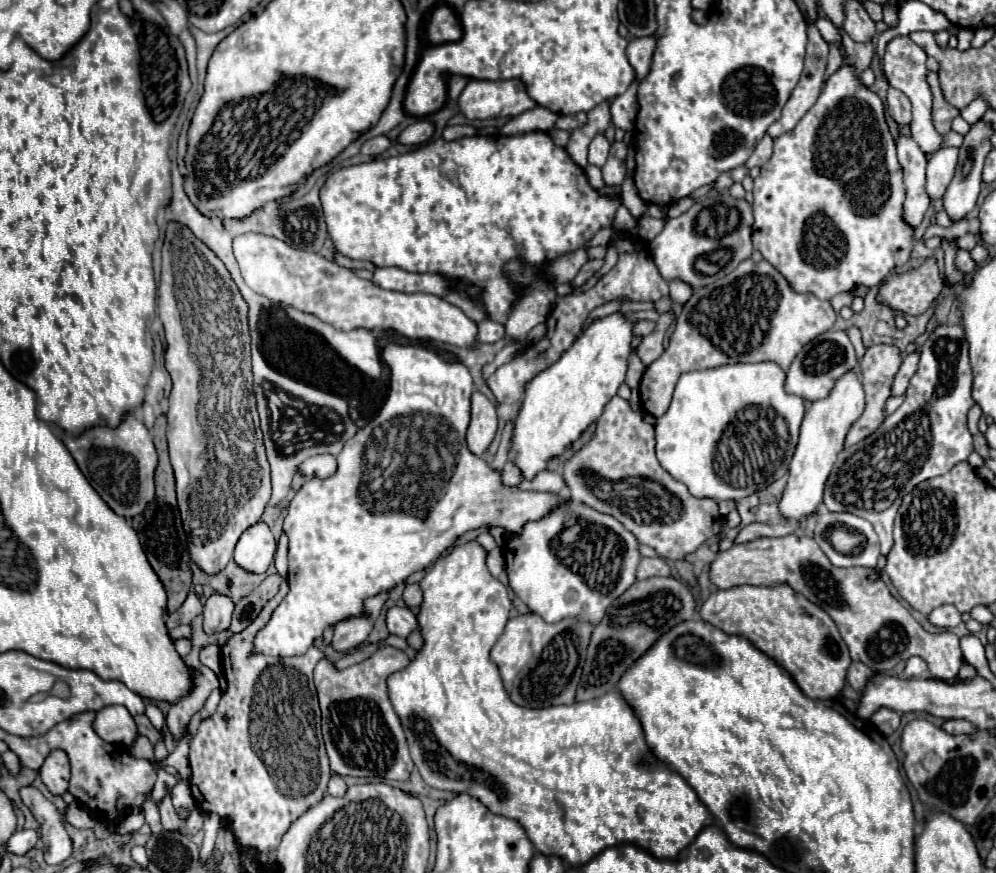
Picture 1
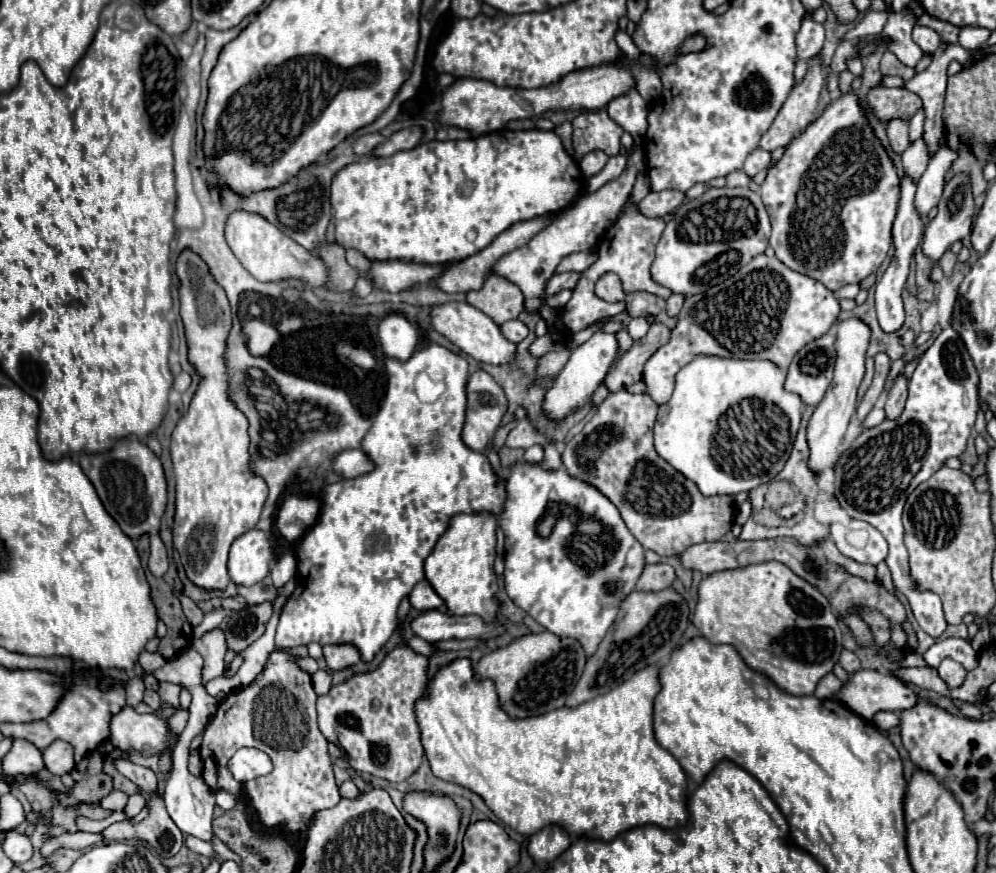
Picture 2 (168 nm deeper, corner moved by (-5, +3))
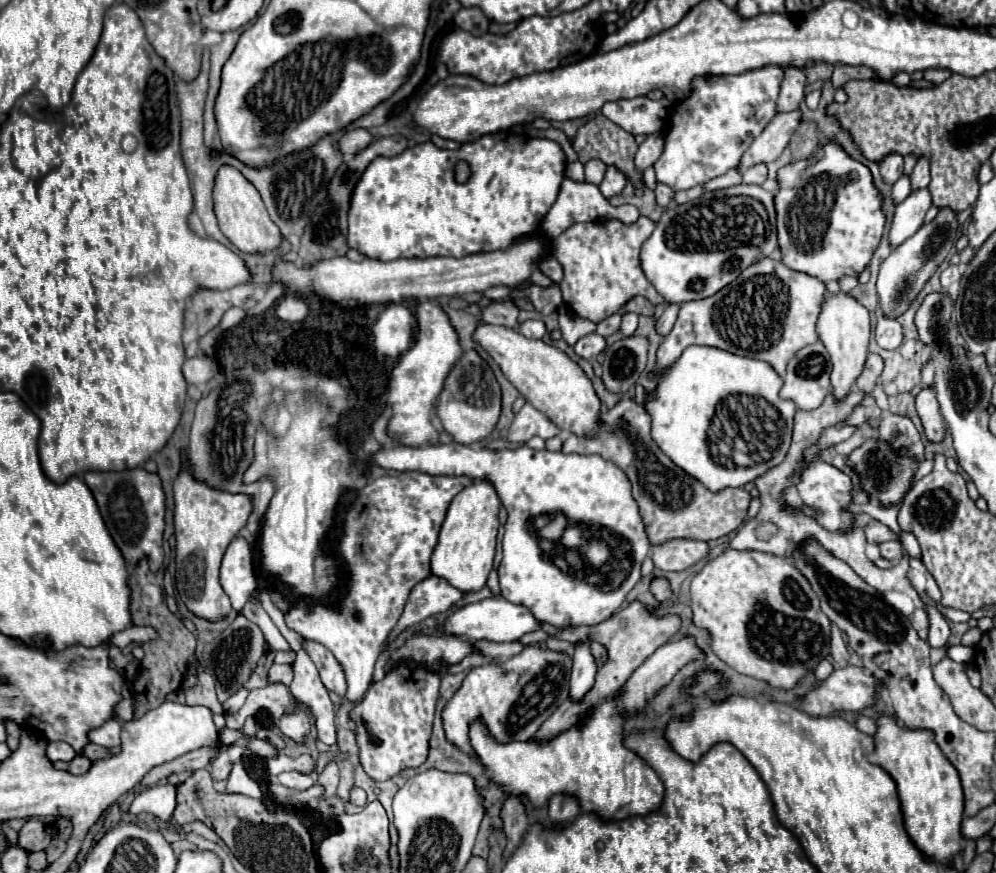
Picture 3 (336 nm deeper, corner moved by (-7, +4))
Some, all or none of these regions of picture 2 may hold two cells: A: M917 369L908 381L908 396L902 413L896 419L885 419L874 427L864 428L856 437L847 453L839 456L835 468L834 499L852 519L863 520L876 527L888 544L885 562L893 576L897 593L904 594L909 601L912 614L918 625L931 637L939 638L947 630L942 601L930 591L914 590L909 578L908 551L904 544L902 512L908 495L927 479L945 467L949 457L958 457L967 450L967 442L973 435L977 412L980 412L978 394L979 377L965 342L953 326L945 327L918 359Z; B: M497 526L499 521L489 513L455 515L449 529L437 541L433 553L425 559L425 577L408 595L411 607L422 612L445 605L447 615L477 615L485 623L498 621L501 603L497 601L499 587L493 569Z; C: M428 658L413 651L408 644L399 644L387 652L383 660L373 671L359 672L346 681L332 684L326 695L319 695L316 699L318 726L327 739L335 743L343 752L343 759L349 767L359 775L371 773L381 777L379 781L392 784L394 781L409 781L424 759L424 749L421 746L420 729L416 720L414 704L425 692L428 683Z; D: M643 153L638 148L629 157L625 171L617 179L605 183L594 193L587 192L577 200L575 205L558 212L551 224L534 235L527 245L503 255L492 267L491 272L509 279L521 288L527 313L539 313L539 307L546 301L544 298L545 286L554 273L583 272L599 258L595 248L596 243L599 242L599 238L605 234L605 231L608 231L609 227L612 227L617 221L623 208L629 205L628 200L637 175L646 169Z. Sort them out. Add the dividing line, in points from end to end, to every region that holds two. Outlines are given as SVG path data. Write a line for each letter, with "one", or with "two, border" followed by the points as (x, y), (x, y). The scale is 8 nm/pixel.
A: one
B: two, border (423, 578), (434, 591), (444, 604)
C: one
D: two, border (594, 247), (567, 254), (556, 265), (556, 271)

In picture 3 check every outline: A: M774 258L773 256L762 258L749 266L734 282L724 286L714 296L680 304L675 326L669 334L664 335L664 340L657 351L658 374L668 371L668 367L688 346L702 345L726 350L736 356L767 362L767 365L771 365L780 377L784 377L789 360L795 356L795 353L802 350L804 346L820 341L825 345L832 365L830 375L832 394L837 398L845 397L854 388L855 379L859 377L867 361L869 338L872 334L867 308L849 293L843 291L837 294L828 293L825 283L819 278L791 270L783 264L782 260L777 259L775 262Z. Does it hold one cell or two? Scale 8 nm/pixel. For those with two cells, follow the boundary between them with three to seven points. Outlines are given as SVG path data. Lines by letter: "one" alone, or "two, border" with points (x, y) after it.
A: two, border (827, 292), (819, 303), (819, 313), (815, 322), (815, 332), (819, 340)

